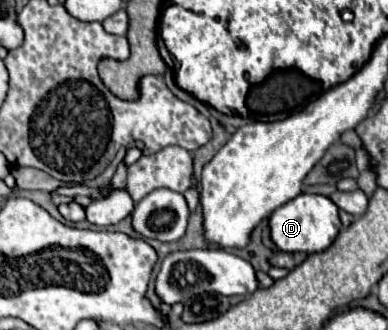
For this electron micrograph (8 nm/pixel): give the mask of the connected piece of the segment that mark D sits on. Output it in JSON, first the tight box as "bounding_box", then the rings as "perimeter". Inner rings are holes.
{"bounding_box":[269,193,341,253],"perimeter":[[[299,193],[295,199],[287,201],[283,207],[277,207],[269,217],[271,241],[285,253],[291,253],[291,251],[317,253],[317,251],[323,251],[333,243],[339,229],[341,229],[339,209],[325,195]]]}

